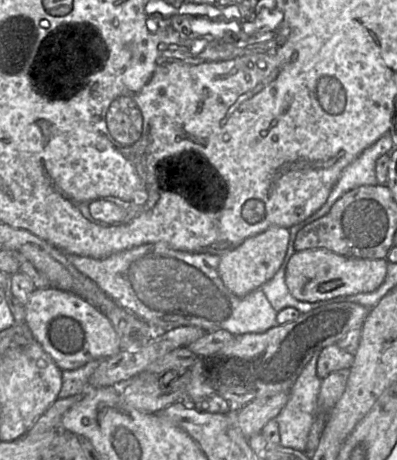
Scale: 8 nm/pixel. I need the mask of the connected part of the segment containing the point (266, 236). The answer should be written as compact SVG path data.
M275 226L247 238L238 247L221 255L218 272L224 285L238 297L244 297L250 292L261 288L282 265L289 238L288 228Z

